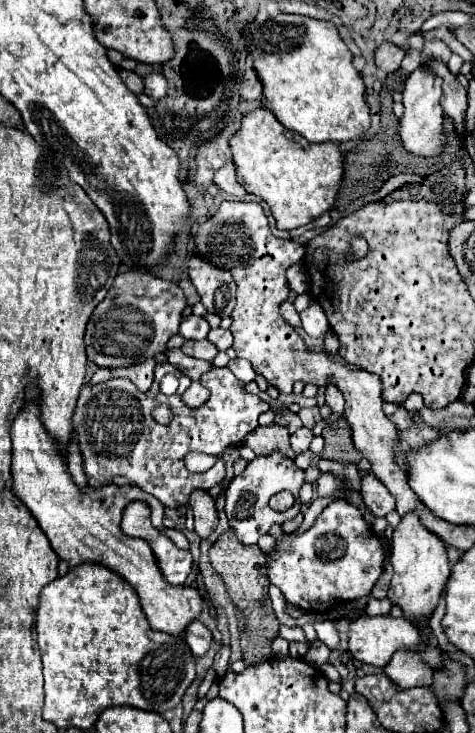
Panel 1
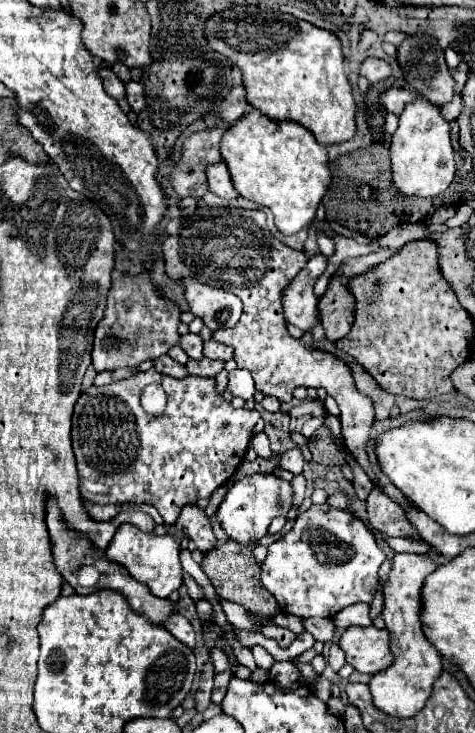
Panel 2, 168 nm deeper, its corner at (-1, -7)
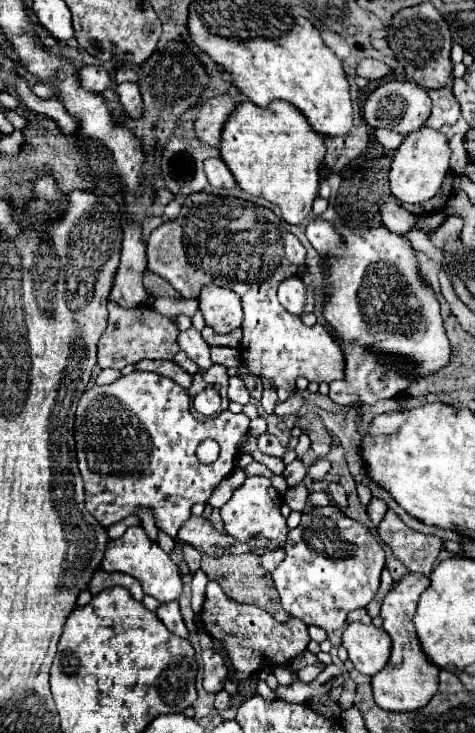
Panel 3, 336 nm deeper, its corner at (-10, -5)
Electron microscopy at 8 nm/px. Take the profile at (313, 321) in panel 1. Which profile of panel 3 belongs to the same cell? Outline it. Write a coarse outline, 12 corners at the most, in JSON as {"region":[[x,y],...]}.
{"region":[[298,276],[280,282],[278,300],[294,316],[306,306],[306,286]]}

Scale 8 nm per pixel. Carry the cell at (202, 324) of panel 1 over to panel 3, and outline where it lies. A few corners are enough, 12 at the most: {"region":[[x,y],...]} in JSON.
{"region":[[194,328],[180,332],[180,350],[206,370],[210,346]]}

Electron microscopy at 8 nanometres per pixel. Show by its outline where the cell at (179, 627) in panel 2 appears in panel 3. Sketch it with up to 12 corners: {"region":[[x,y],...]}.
{"region":[[166,602],[158,608],[158,618],[178,634],[188,638],[178,602]]}

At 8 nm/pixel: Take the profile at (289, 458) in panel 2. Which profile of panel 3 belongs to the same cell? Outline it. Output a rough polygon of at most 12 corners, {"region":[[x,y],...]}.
{"region":[[300,458],[286,466],[288,486],[302,482],[306,466]]}

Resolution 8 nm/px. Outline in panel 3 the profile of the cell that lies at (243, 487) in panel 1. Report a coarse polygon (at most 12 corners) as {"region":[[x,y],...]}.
{"region":[[262,476],[246,478],[220,508],[240,542],[262,534],[284,544],[282,496]]}

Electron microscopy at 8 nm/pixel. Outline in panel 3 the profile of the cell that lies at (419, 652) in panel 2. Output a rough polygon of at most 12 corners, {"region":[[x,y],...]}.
{"region":[[406,572],[382,602],[392,656],[372,676],[388,712],[424,708],[440,670],[412,616],[430,578]]}

